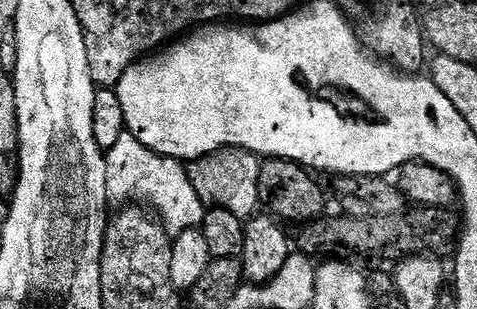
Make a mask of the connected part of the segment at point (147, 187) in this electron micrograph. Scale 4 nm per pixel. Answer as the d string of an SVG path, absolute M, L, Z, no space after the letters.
M123 133L120 141L116 141L116 145L105 152L105 156L107 192L114 193L131 187L132 190L147 195L154 202L153 210L170 233L201 228L208 208L200 201L198 190L190 180L189 170L179 160L157 155L152 149L140 145L140 141L136 141L136 137L129 133Z

